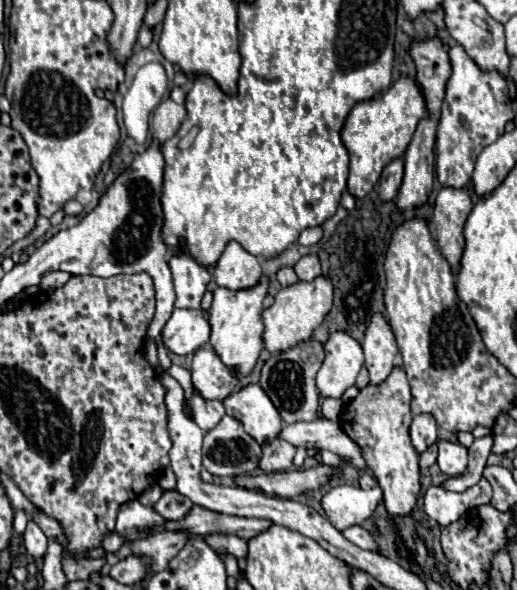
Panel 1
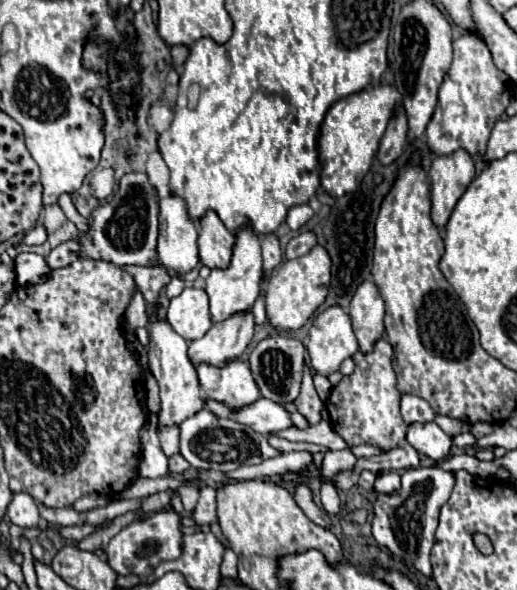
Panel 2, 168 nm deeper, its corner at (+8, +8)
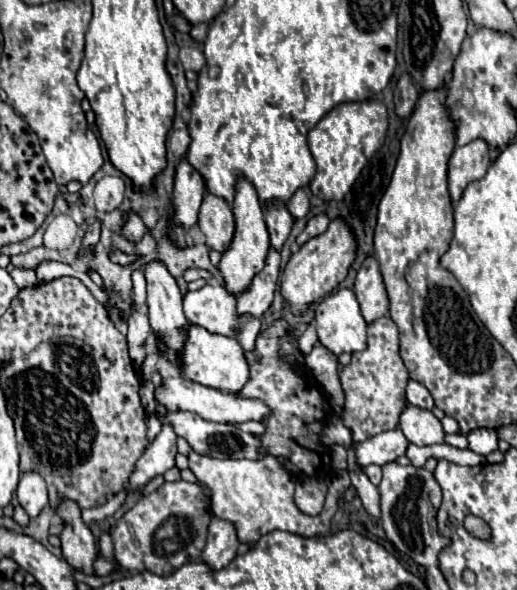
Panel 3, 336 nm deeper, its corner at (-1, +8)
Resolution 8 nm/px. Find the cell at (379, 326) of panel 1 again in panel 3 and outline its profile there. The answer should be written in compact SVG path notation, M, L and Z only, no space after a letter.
M367 256L357 272L355 278L355 296L359 300L363 318L367 322L373 322L389 312L389 298L385 292L385 284L379 272L379 264L373 256Z

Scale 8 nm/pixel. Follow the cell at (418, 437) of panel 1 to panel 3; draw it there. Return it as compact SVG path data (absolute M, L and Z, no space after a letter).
M409 380L409 384L407 384L407 402L415 404L419 408L427 408L427 410L433 408L433 398L431 398L429 390L417 380Z

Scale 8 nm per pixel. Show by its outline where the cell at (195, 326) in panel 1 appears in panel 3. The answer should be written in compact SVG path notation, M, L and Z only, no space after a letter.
M207 284L201 290L187 292L185 298L183 298L183 310L185 310L185 318L191 324L199 324L199 326L207 328L209 332L235 338L235 340L239 340L241 348L247 350L247 352L251 352L251 348L255 348L255 338L257 338L262 326L261 320L251 316L251 314L237 314L235 296L225 286Z

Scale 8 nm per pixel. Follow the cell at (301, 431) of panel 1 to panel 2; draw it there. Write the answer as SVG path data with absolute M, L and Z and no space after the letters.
M260 398L258 404L250 404L250 408L242 408L242 412L226 412L226 408L222 408L222 404L214 404L214 400L204 400L204 408L210 408L210 412L218 412L218 416L238 420L240 424L246 424L260 434L282 432L294 426L290 412L266 398Z

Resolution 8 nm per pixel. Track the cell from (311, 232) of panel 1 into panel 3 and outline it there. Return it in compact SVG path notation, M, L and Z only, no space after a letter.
M299 188L289 200L287 200L287 210L291 212L293 218L303 218L309 212L309 196L303 188Z

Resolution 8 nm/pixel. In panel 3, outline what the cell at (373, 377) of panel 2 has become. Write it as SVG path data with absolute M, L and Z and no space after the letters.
M389 316L377 318L367 330L369 344L361 352L353 352L351 362L341 370L341 384L345 390L343 422L353 430L353 440L361 442L385 428L399 426L399 412L407 406L405 386L409 382L407 368L399 356L399 332Z

